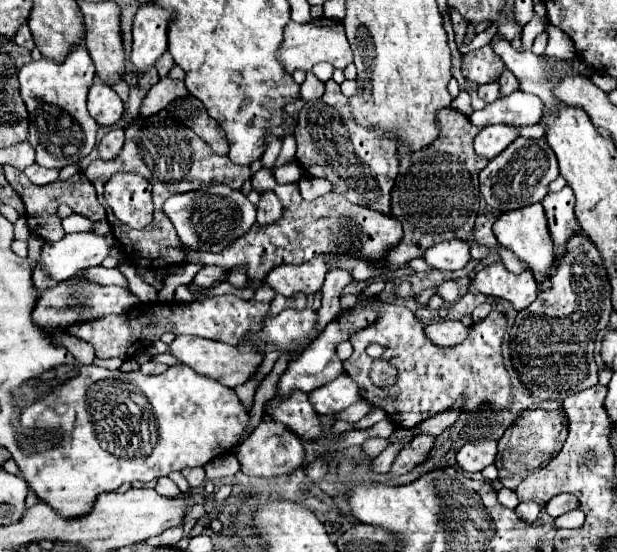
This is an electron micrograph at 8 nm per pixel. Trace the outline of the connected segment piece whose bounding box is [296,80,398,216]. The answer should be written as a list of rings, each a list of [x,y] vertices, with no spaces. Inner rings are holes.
[[[334,80],[326,82],[326,92],[320,100],[302,106],[296,126],[296,144],[296,162],[306,174],[326,178],[332,190],[350,202],[390,216],[390,192],[398,176],[396,140],[382,138],[376,130],[356,124],[350,116],[348,98]]]

